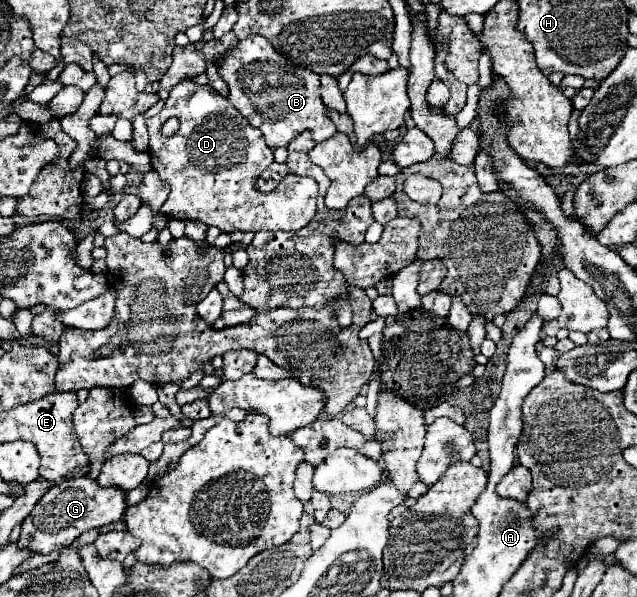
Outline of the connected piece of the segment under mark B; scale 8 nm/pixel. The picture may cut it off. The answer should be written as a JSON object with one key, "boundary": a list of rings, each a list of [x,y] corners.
{"boundary":[[[250,35],[240,41],[238,47],[218,63],[218,73],[230,87],[228,101],[250,121],[252,127],[262,131],[270,149],[288,147],[288,143],[302,131],[312,131],[316,143],[336,133],[320,99],[320,77],[314,71],[296,67],[276,53],[268,39]]]}

